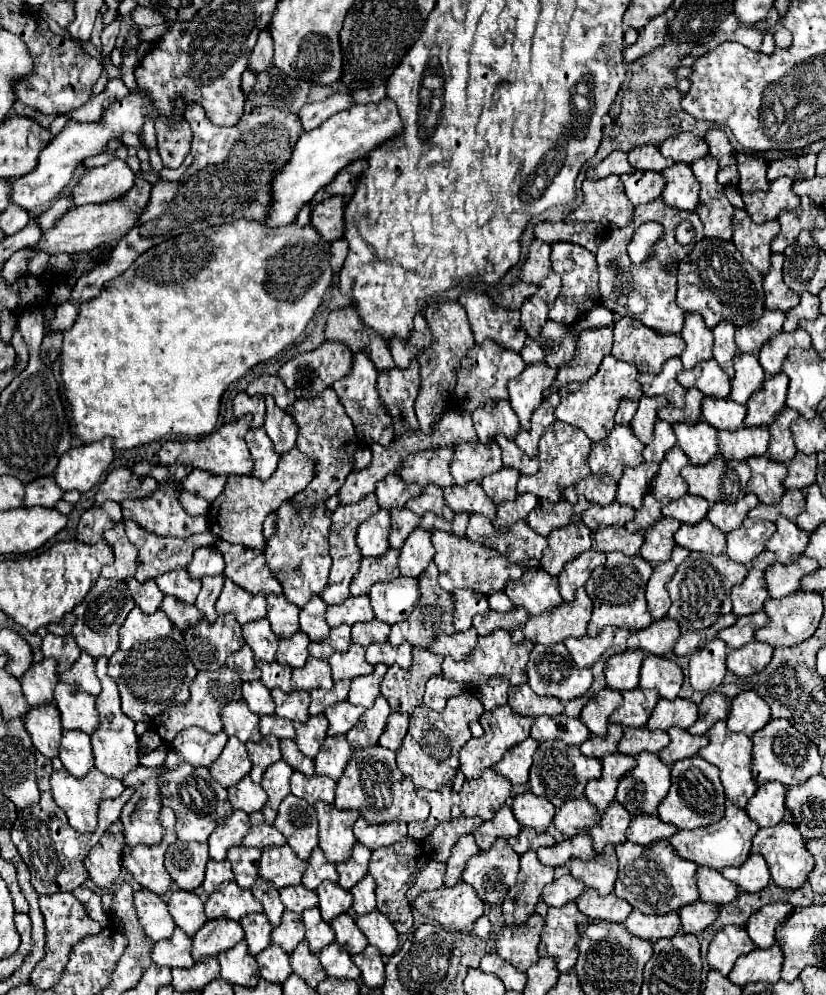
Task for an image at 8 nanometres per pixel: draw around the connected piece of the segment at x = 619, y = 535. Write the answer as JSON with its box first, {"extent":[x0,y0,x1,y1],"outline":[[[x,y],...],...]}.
{"extent":[593,527,645,557],"outline":[[[601,527],[593,533],[593,549],[599,553],[625,553],[635,557],[645,543],[641,533],[629,533],[625,527]]]}

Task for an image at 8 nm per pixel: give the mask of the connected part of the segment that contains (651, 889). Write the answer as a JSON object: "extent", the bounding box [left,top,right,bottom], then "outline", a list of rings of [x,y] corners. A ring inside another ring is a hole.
{"extent":[615,841,699,915],"outline":[[[657,841],[651,845],[621,843],[615,847],[619,859],[619,877],[615,883],[615,895],[625,899],[633,909],[649,915],[663,915],[679,911],[681,907],[699,899],[697,889],[697,865],[677,855],[669,841]]]}

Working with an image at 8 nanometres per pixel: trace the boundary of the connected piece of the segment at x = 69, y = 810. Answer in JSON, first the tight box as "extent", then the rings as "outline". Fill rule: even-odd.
{"extent":[51,769,123,833],"outline":[[[65,769],[55,771],[51,775],[51,789],[53,789],[53,799],[55,803],[67,813],[69,823],[79,831],[79,833],[93,833],[97,829],[97,809],[99,809],[99,801],[105,799],[115,799],[123,793],[123,783],[119,779],[111,779],[105,777],[101,771],[93,769],[87,777],[77,779],[73,775],[69,775]]]}

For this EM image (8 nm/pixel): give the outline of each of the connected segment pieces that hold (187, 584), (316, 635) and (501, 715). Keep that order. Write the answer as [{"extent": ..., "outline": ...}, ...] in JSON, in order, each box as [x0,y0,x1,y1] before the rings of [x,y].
[{"extent":[155,569,201,605],"outline":[[[175,569],[175,571],[163,573],[155,581],[157,581],[159,589],[165,595],[173,595],[179,601],[185,601],[189,605],[195,603],[197,595],[201,591],[201,581],[199,579],[191,579],[185,569]]]},{"extent":[299,595,331,641],"outline":[[[315,595],[299,613],[301,631],[307,633],[311,641],[325,641],[325,637],[329,637],[331,629],[325,623],[325,611],[327,603],[319,595]]]},{"extent":[459,705,533,779],"outline":[[[503,705],[503,707],[497,707],[493,711],[485,711],[479,719],[479,723],[483,725],[485,729],[485,735],[479,737],[479,739],[469,739],[461,753],[459,753],[459,759],[461,759],[461,765],[459,769],[463,771],[463,775],[467,779],[473,779],[473,777],[481,777],[481,773],[485,769],[491,769],[497,761],[501,761],[501,757],[517,743],[525,741],[529,737],[529,731],[531,731],[531,725],[533,725],[533,717],[523,717],[523,715],[517,715],[513,713],[513,709],[509,709],[509,705]]]}]

